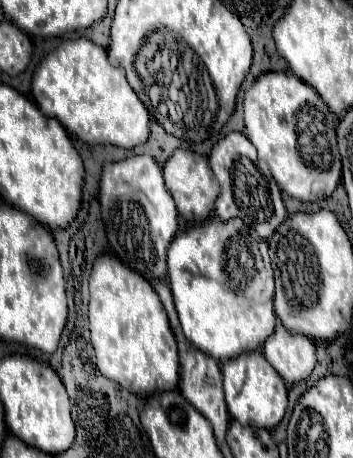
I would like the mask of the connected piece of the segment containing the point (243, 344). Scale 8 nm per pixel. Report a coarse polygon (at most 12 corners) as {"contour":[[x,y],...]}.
{"contour":[[236,219],[176,235],[184,335],[218,361],[274,333],[268,245]]}

